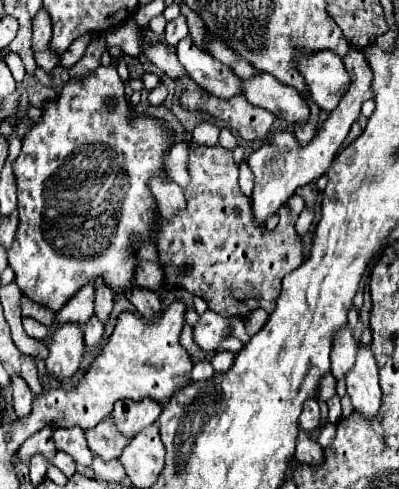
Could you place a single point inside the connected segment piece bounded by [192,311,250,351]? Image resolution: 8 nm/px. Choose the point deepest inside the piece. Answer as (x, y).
(209, 331)

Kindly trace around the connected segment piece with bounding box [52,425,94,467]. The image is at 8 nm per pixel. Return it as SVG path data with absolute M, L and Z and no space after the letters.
M78 425L56 429L52 437L54 437L54 443L56 443L56 449L58 451L68 453L78 465L84 465L84 467L90 467L92 465L92 457L94 455L88 449L84 431Z

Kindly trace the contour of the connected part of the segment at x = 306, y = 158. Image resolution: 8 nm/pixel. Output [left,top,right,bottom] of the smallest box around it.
[248,49,374,225]

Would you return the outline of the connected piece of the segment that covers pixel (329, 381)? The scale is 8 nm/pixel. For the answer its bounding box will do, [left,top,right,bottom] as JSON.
[318,373,336,401]

